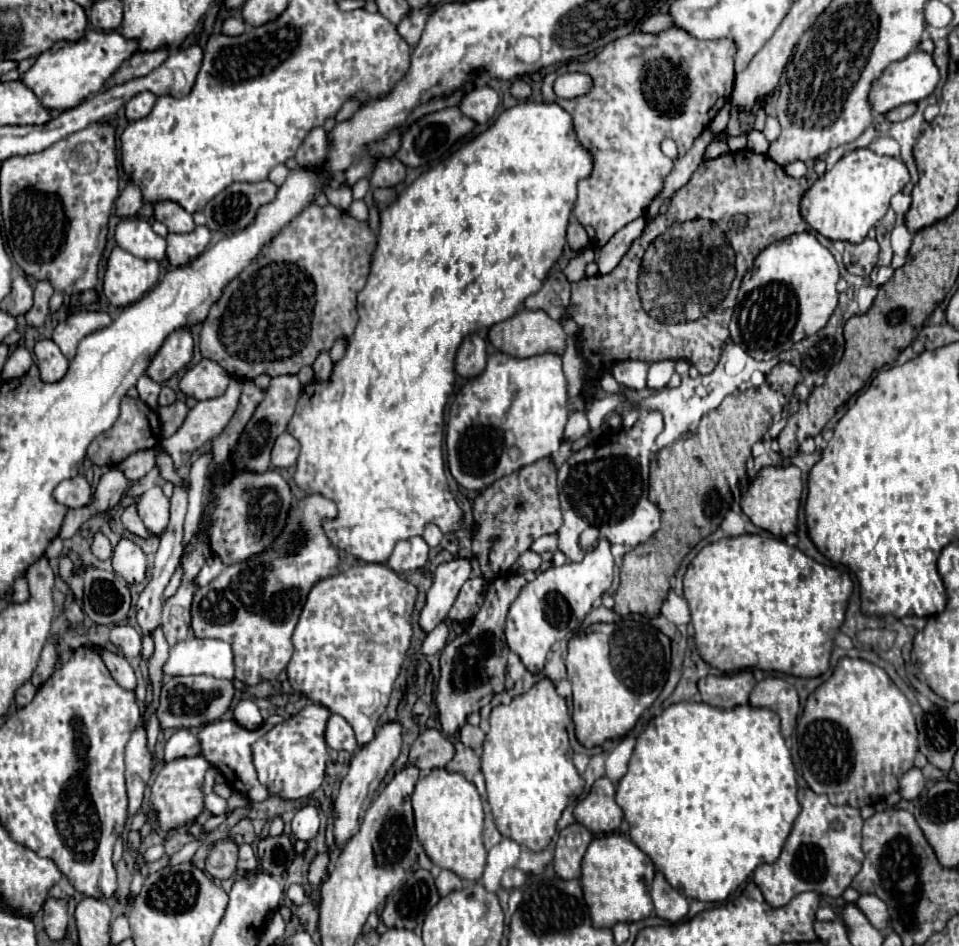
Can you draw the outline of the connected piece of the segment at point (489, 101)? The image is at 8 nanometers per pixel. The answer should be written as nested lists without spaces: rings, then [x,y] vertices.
[[[483,86],[483,88],[473,88],[473,90],[465,92],[459,108],[471,120],[483,124],[483,122],[489,122],[493,118],[497,104],[499,104],[497,92],[491,86]]]

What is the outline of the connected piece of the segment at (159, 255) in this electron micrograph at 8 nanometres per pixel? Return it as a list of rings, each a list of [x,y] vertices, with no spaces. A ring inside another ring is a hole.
[[[137,218],[121,220],[115,230],[115,240],[123,250],[127,250],[137,258],[145,258],[145,260],[151,258],[157,262],[165,258],[165,248],[167,248],[165,238],[157,236],[151,230],[151,224],[145,220],[137,220]]]

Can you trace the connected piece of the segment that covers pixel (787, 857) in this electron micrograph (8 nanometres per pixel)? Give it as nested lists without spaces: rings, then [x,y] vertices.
[[[811,788],[799,790],[801,814],[783,846],[781,856],[771,864],[761,864],[753,872],[755,884],[771,906],[785,906],[793,896],[813,890],[839,898],[861,870],[861,826],[863,820],[857,808],[833,806],[825,794],[815,794]]]

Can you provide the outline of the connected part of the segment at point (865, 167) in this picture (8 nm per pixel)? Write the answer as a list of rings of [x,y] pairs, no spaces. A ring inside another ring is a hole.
[[[857,148],[845,154],[807,190],[801,200],[805,222],[829,240],[863,242],[867,232],[887,214],[889,200],[909,182],[909,170],[899,158],[879,156],[869,148]]]

